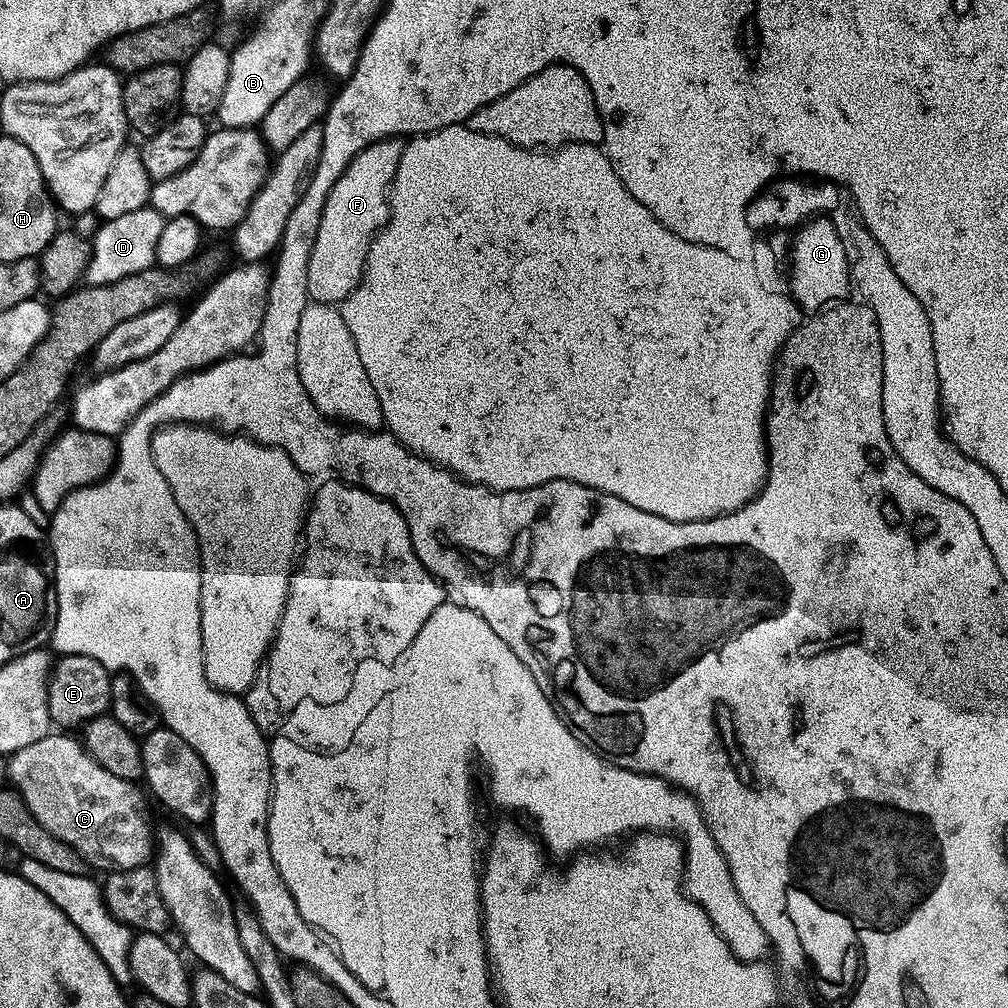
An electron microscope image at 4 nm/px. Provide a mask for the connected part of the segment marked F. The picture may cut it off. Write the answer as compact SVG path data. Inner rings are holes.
M388 137L363 148L331 187L307 267L307 290L312 302L337 305L360 284L369 246L391 216L389 194L405 143L403 137Z

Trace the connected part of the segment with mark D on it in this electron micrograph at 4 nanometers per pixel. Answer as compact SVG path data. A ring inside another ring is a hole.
M145 206L138 210L130 210L130 214L122 214L122 218L103 221L96 231L96 235L91 238L92 253L88 259L88 270L86 280L88 284L109 284L118 282L118 278L126 278L130 274L145 272L147 268L156 264L156 247L158 238L162 238L162 226L165 217L157 208Z

